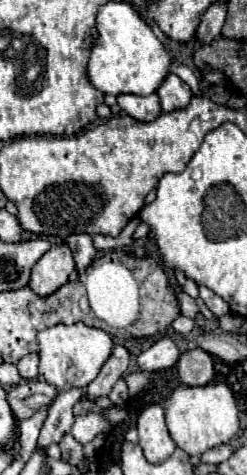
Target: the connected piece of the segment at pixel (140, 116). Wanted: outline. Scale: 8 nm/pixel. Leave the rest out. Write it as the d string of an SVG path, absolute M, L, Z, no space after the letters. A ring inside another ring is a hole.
M152 93L148 97L142 95L118 95L118 105L124 113L128 113L130 117L138 119L138 121L154 121L160 113L160 101L158 101L158 93Z

